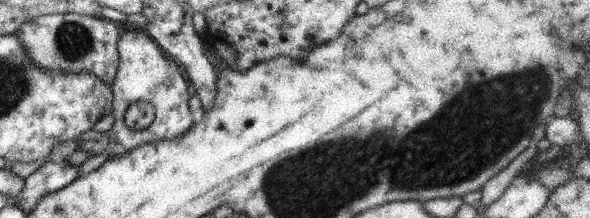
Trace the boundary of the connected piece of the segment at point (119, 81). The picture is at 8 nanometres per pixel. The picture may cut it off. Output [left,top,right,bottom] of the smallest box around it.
[78,29,192,156]

